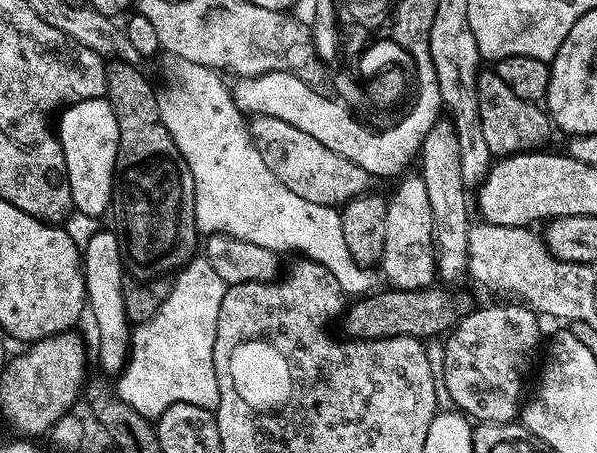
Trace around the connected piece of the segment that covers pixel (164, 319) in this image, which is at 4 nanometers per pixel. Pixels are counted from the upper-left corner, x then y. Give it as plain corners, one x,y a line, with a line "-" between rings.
208,259
189,260
177,276
172,277
172,286
167,298
157,306
150,317
139,324
137,357
130,373
116,381
117,400
122,404
139,406
146,410
163,410
179,398
195,398
199,402
216,404
221,398
221,380
213,365
213,335
217,325
219,306
230,286

